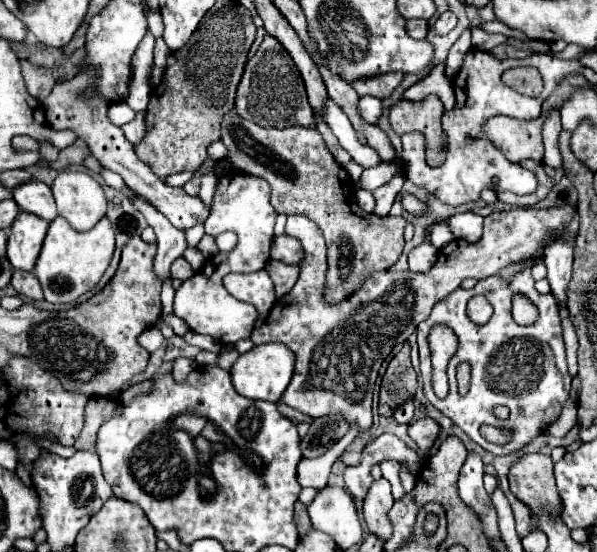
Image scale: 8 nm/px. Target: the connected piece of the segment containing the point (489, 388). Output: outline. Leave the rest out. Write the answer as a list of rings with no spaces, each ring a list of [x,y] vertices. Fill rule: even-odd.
[[[530,268],[518,272],[518,276],[514,276],[510,284],[502,284],[498,276],[492,276],[492,278],[480,280],[472,290],[464,290],[464,288],[454,290],[450,296],[446,296],[432,308],[432,314],[428,316],[428,320],[418,324],[418,348],[420,348],[420,372],[424,378],[424,394],[430,400],[430,404],[436,406],[444,416],[452,418],[452,422],[458,424],[484,450],[496,456],[518,454],[526,444],[538,438],[542,434],[542,428],[546,428],[550,420],[560,418],[560,412],[570,396],[572,378],[566,368],[564,338],[562,338],[558,306],[552,294],[544,296],[534,288],[534,278],[530,274]],[[516,292],[528,296],[540,310],[540,316],[532,326],[518,326],[510,316],[512,294]],[[476,294],[486,296],[488,302],[494,306],[494,314],[490,322],[484,326],[474,324],[466,316],[466,302]],[[434,324],[444,324],[452,328],[460,342],[454,358],[448,364],[450,392],[444,400],[436,396],[432,386],[432,362],[430,348],[428,348],[428,334]],[[460,362],[470,362],[472,366],[470,390],[466,396],[460,396],[458,386],[456,386],[456,366]],[[500,404],[510,408],[510,416],[506,420],[500,420],[494,416],[494,408]],[[482,424],[492,424],[498,428],[512,428],[514,438],[506,446],[490,444],[478,432]]]

